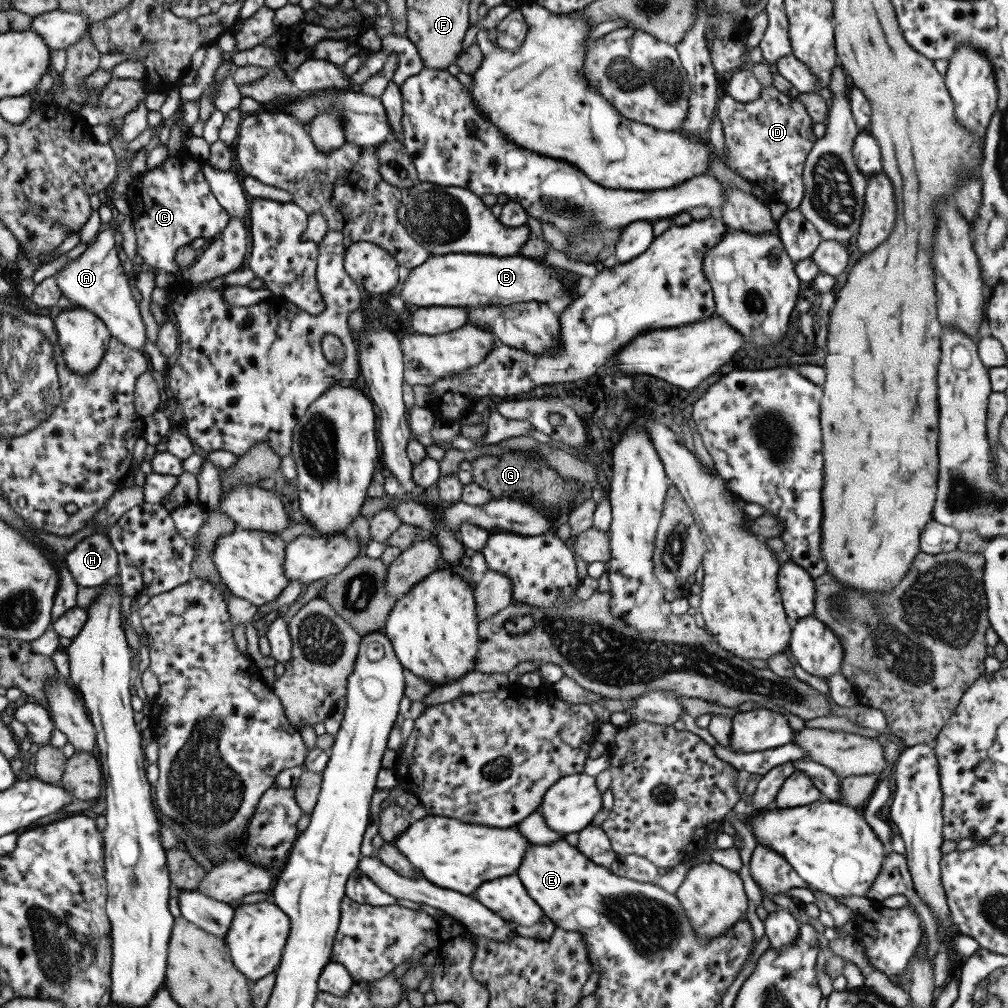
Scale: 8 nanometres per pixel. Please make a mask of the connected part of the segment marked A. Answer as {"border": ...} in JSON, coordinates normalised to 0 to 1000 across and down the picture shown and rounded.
{"border":[[[110,224],[102,225],[95,233],[93,240],[85,245],[81,253],[68,259],[58,273],[55,273],[57,284],[62,294],[69,298],[70,305],[81,304],[102,317],[111,335],[146,351],[143,349],[143,341],[146,336],[145,325],[137,304],[138,300],[131,295],[129,280],[122,269],[117,250],[115,250],[114,230],[115,228]]]}

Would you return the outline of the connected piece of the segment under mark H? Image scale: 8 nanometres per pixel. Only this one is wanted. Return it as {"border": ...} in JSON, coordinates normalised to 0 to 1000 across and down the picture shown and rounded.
{"border":[[[95,529],[83,534],[63,553],[77,581],[89,583],[115,574],[117,549],[105,530]]]}

